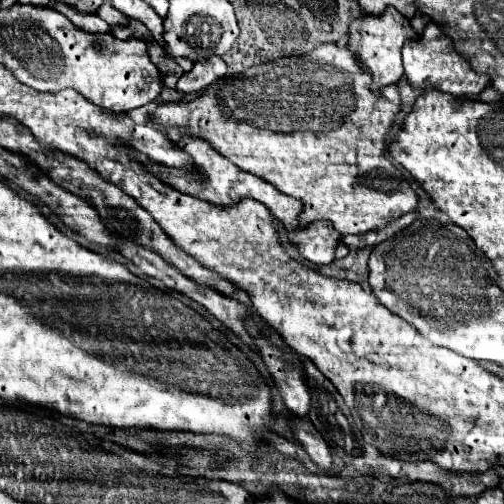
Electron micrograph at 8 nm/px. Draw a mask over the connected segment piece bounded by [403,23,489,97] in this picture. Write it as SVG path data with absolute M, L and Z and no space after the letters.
M429 23L417 39L409 39L403 45L403 67L405 67L407 81L415 89L429 89L429 87L435 89L437 87L443 93L471 97L471 95L481 93L489 83L487 75L479 75L477 71L473 71L471 65L459 53L455 53L453 41L445 33L441 33L441 27L437 27L437 23Z

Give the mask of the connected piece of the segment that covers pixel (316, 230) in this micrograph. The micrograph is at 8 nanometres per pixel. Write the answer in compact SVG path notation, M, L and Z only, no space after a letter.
M315 221L307 227L299 227L289 233L291 241L299 247L299 253L317 266L327 265L335 259L341 235L329 221Z

